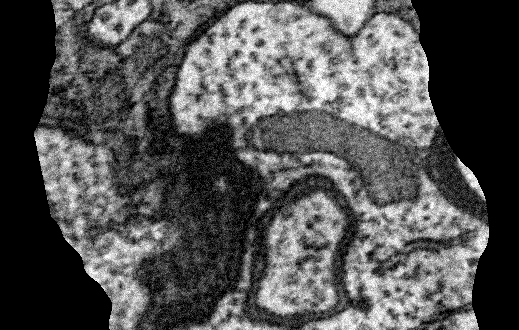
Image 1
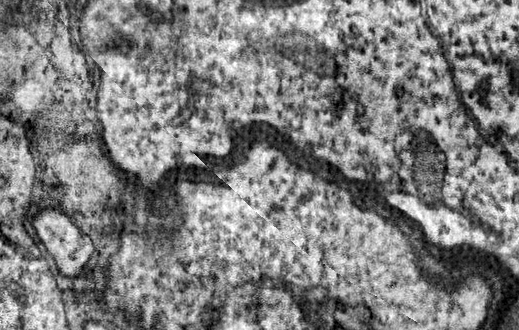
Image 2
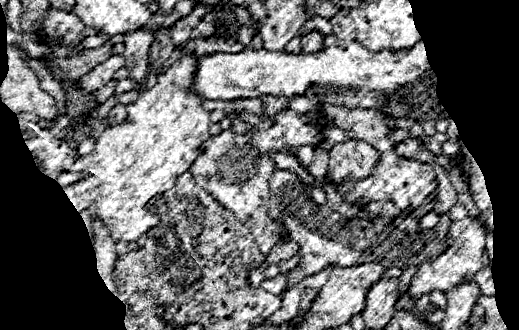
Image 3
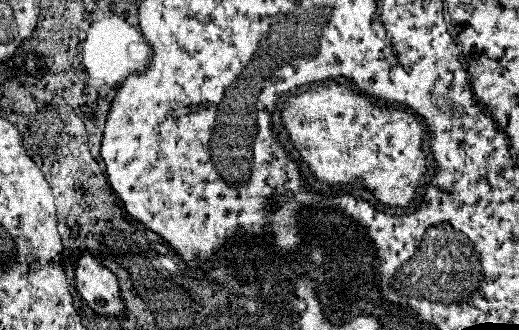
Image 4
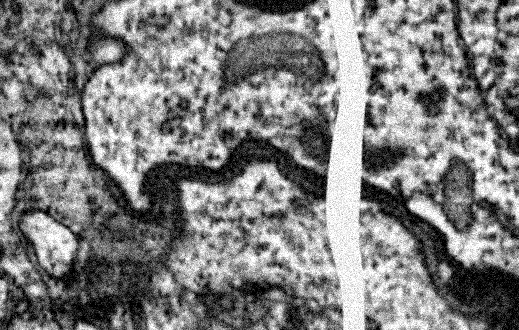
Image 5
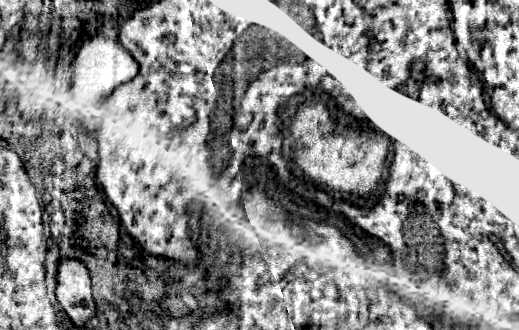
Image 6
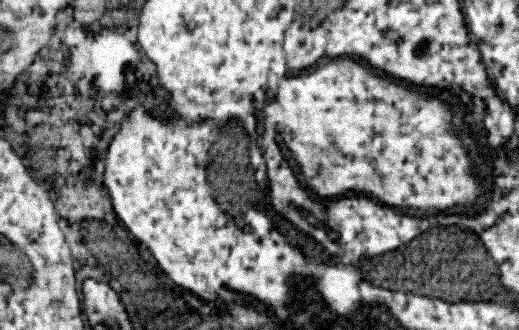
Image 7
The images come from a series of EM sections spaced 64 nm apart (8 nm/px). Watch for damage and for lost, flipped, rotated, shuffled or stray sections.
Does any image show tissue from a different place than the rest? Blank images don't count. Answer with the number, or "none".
3

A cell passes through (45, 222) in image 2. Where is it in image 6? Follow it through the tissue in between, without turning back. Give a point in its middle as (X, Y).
(73, 288)

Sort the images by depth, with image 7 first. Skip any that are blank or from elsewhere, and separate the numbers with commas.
7, 4, 1, 6, 5, 2

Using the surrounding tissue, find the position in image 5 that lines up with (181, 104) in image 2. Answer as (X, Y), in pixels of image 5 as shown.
(173, 113)

